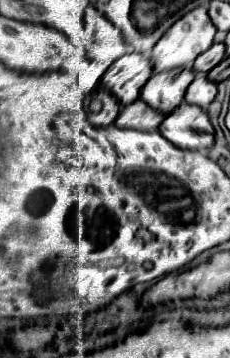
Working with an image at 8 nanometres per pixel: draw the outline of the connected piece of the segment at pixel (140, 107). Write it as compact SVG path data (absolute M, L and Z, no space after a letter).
M137 99L121 109L119 117L115 119L115 125L123 127L123 129L155 131L163 119L165 119L165 115L161 115L161 111L149 107L145 101Z

